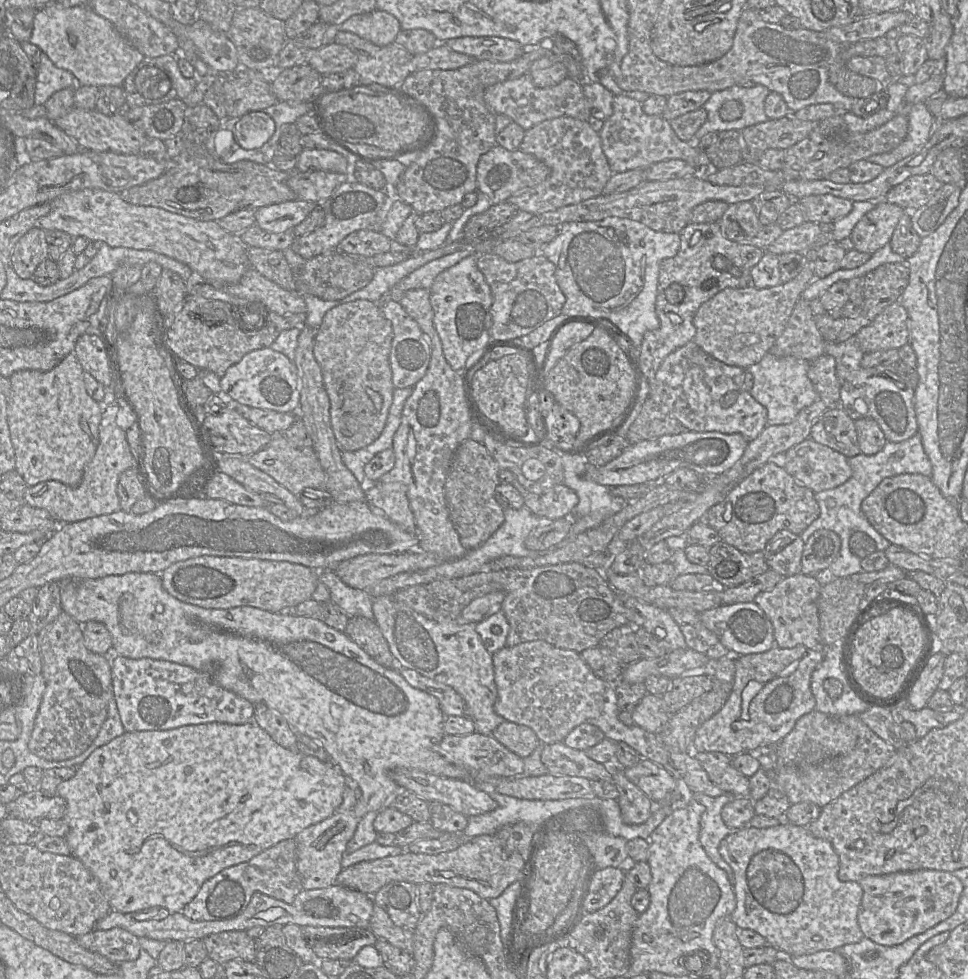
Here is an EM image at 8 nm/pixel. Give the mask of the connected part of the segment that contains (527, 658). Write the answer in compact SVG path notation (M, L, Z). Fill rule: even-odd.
M536 640L504 647L492 655L494 680L497 687L495 712L509 722L531 728L542 744L563 742L566 736L578 725L590 723L597 726L605 737L614 742L625 742L638 752L642 759L661 765L680 783L687 795L703 793L711 797L725 794L717 787L694 757L693 751L685 753L670 751L660 740L659 735L631 724L626 725L618 717L617 698L614 684L610 684L593 674L581 655L573 650L557 648L543 640Z

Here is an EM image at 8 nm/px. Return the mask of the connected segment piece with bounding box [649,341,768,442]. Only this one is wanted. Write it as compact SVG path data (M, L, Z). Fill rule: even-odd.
M690 341L664 359L653 381L649 381L649 397L660 406L666 406L670 413L689 431L717 431L723 434L738 433L750 442L756 439L768 425L768 415L767 409L743 389L745 371L738 366L729 366L716 360L694 341ZM730 393L737 393L737 400L732 406L724 408L721 406L721 400L726 394Z

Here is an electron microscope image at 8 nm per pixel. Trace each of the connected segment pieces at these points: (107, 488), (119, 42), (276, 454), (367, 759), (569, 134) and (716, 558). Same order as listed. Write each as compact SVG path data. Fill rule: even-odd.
M118 404L103 406L99 444L94 457L85 466L78 486L70 487L56 480L40 482L28 487L24 494L24 503L46 510L59 524L78 522L121 510L117 494L119 477L130 468L135 468L137 472L137 461L130 449L125 431L116 422L119 409Z
M56 1L37 10L30 42L38 46L58 68L71 72L79 85L85 86L122 86L128 74L145 58L109 20L98 15L88 4L65 7Z
M271 433L273 435L269 444L262 450L248 457L248 462L255 468L271 476L280 485L284 486L292 494L298 495L305 488L325 488L326 474L313 447L296 448L285 437L284 433Z
M130 572L123 575L109 575L100 579L76 579L61 580L60 596L61 607L64 612L69 614L80 624L88 621L96 621L105 625L112 636L112 648L116 655L130 659L150 658L155 660L166 660L181 665L189 666L199 671L208 672L213 679L224 689L234 692L242 698L254 704L264 704L271 709L278 711L289 723L295 734L305 734L315 739L323 745L332 760L340 767L348 781L358 784L362 797L356 806L348 812L336 812L329 818L313 824L294 838L296 841L297 869L304 889L327 888L336 883L336 878L342 870L341 861L344 856L347 843L353 837L360 820L370 812L379 812L389 806L391 801L400 793L402 789L390 777L390 772L394 769L416 769L437 776L445 776L459 780L468 780L474 784L481 784L485 789L492 789L500 794L527 800L564 800L573 798L595 797L591 781L583 777L575 776L556 776L550 773L542 776L523 776L514 777L491 777L484 774L470 775L465 769L458 767L446 760L439 753L439 744L445 736L443 722L445 715L442 713L438 700L421 690L413 688L400 675L398 671L392 668L385 668L374 661L363 649L353 642L345 633L327 626L321 620L314 617L293 616L287 613L274 613L251 606L238 606L229 609L207 609L197 605L182 602L171 596L162 585L161 575L158 573L137 573Z
M558 117L543 121L529 130L519 147L550 168L550 175L539 185L511 196L507 201L520 211L533 215L557 210L561 207L597 197L613 175L602 150L601 139L590 122L572 117Z
M720 540L709 549L707 569L721 589L735 587L766 572L764 552L745 553Z

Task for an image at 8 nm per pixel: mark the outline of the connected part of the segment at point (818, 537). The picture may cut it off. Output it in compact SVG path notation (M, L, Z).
M820 529L814 532L804 544L801 558L801 573L814 576L820 570L829 568L837 558L841 547L840 537L833 531Z

